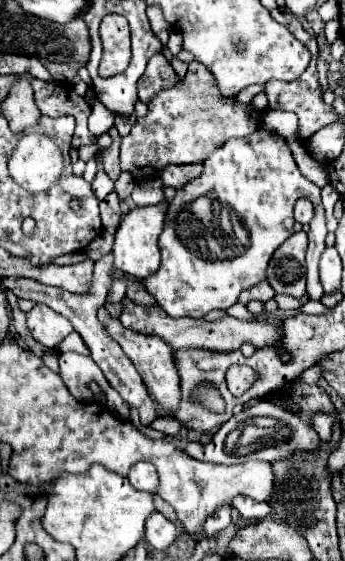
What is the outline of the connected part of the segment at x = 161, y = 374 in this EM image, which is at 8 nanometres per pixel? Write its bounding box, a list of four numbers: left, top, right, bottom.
[100,308,180,418]

